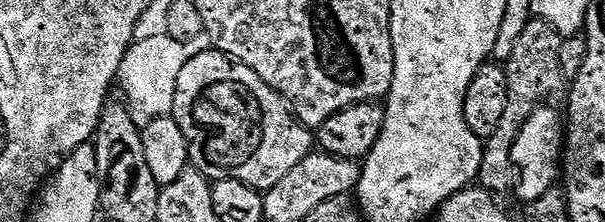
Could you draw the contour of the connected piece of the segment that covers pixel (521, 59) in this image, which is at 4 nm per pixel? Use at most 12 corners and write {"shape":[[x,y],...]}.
{"shape":[[530,19],[504,63],[505,112],[484,143],[478,183],[500,193],[512,143],[565,90],[564,39]]}

